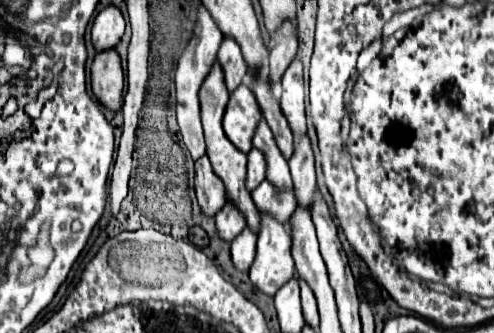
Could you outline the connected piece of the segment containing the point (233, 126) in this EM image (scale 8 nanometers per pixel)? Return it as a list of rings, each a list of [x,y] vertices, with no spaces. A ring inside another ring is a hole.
[[[242,84],[234,92],[234,96],[230,96],[230,102],[224,114],[224,132],[230,138],[230,142],[244,154],[248,154],[252,148],[254,128],[258,126],[260,118],[262,118],[262,112],[258,108],[256,96],[250,92],[246,84]]]

